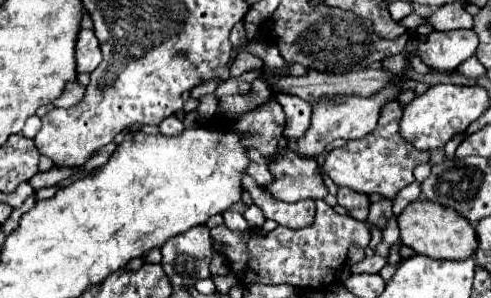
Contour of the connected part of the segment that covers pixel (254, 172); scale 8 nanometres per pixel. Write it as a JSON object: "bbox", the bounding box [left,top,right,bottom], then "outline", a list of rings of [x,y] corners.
{"bbox":[246,149,272,185],"outline":[[[250,149],[250,151],[248,151],[248,159],[250,159],[250,163],[248,163],[246,173],[248,173],[258,185],[270,183],[270,181],[272,181],[272,175],[270,175],[270,171],[268,171],[268,159],[260,157],[260,153],[258,153],[256,149]]]}

